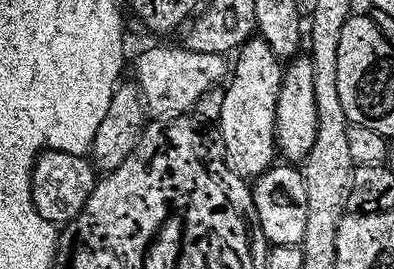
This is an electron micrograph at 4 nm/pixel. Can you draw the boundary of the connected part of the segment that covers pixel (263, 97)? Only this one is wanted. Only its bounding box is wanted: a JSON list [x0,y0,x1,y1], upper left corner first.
[218,35,282,179]

